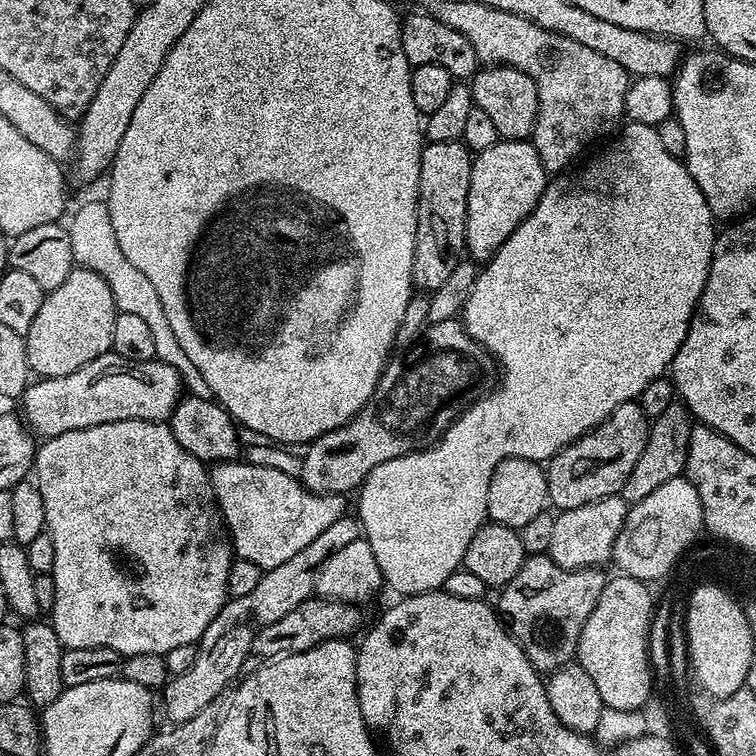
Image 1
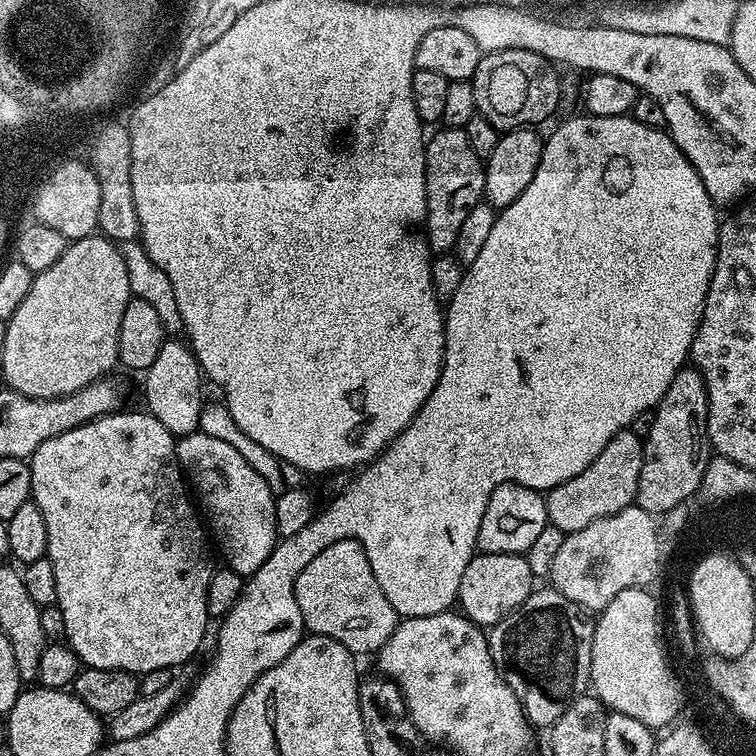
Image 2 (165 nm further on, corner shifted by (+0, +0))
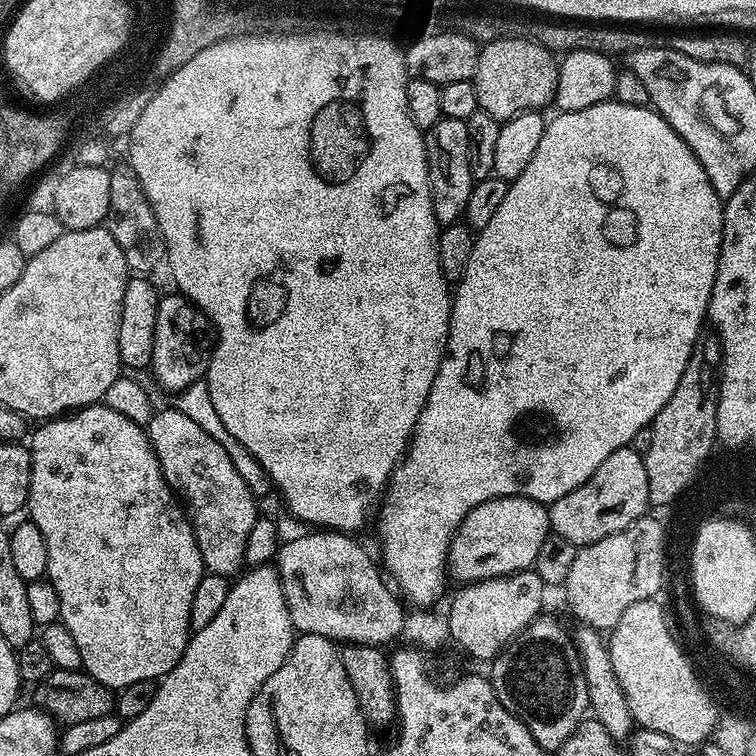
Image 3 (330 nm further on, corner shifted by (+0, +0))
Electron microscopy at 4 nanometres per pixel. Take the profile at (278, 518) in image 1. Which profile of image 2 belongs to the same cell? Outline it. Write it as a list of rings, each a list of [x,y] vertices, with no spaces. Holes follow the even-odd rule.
[[[199,430],[177,439],[176,457],[194,492],[196,487],[199,507],[206,517],[215,547],[217,544],[224,555],[223,563],[242,577],[253,576],[258,566],[270,558],[278,539],[276,496],[266,478],[262,478],[262,474],[258,474],[258,470],[254,470],[254,466],[230,446],[230,442],[210,438],[210,434]]]

